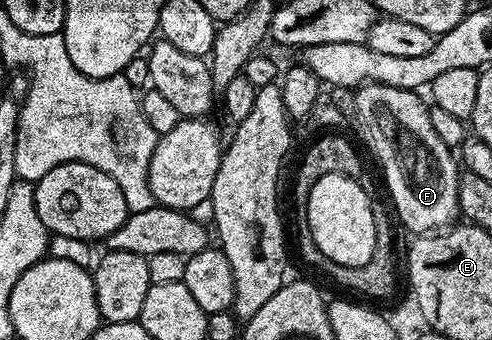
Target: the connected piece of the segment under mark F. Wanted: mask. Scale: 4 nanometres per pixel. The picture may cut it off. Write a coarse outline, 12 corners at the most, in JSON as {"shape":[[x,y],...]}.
{"shape":[[354,94],[365,142],[402,224],[459,218],[459,162],[422,95]]}

